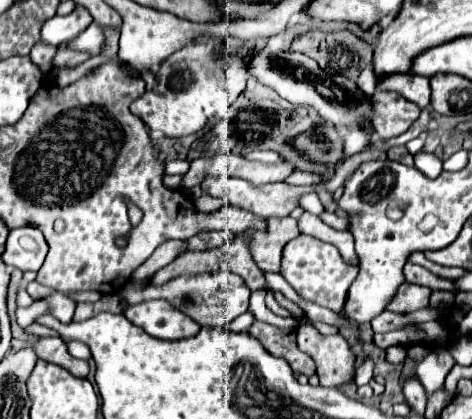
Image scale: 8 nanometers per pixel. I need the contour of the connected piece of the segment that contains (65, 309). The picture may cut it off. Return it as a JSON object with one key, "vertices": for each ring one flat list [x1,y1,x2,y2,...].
{"vertices":[[53,293,49,297,49,301,51,301,51,307,53,307,53,315,61,323,71,323,73,311,75,311,75,301,71,301,69,297,65,297,63,293]]}

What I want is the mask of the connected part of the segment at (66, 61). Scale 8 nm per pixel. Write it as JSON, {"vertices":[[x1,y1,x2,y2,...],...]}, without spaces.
{"vertices":[[61,45,57,49,57,55,55,55,55,67,61,67,61,65,79,65,85,59,87,59,85,53,77,53,77,51,65,49,65,45]]}

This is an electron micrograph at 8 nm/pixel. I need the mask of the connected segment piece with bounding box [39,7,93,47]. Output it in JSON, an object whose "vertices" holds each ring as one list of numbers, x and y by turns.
{"vertices":[[77,7,73,13,63,15,63,17,55,15,49,21,45,21,45,25,41,27,39,41,59,47,61,43,75,39,85,27,91,25,91,21,93,21,93,17,89,15,89,11,85,7]]}

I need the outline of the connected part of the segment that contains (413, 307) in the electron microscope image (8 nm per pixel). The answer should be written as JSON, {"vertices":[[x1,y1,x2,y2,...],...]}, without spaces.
{"vertices":[[403,283,397,291,397,295,393,297,393,301,387,305,389,311,397,311,397,313,409,313,409,311,417,311,421,307,429,305,429,287,421,287,421,285,413,285,413,283]]}

